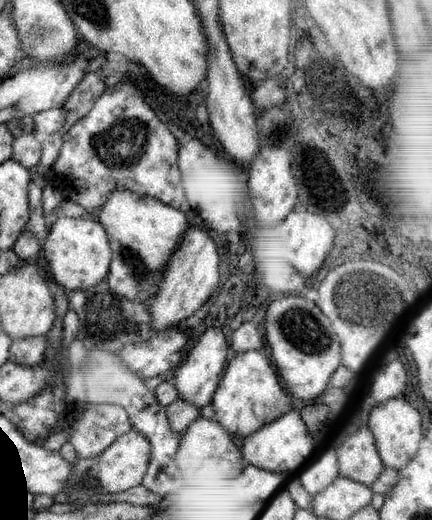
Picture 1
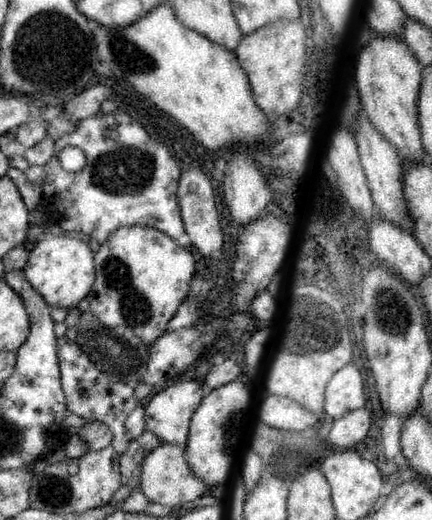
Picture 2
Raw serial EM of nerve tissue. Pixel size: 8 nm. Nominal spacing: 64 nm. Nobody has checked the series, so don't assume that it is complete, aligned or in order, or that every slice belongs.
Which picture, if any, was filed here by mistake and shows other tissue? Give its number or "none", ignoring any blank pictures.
none

